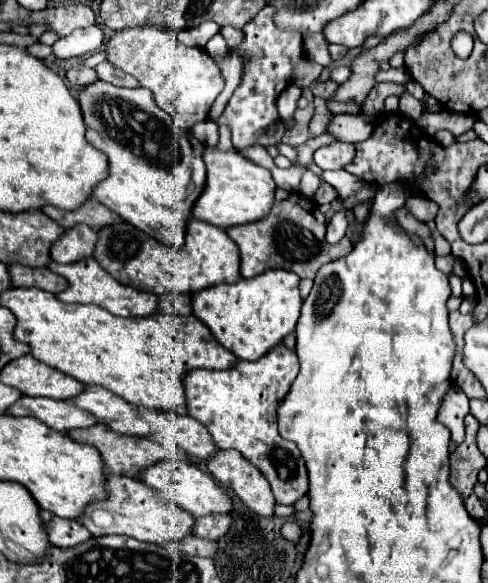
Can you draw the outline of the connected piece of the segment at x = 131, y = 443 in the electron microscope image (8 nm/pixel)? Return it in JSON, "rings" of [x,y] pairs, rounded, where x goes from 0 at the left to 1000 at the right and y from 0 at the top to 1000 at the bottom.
{"rings":[[[195,726],[178,736],[145,736],[137,739],[137,746],[158,756],[158,760],[178,760],[203,770],[207,787],[211,787],[211,804],[219,815],[256,815],[256,818],[277,818],[285,808],[293,808],[297,801],[346,784],[346,774],[330,763],[322,763],[318,756],[301,753],[301,750],[268,750],[268,746],[244,746],[236,739],[227,739],[219,729],[211,726]]]}

